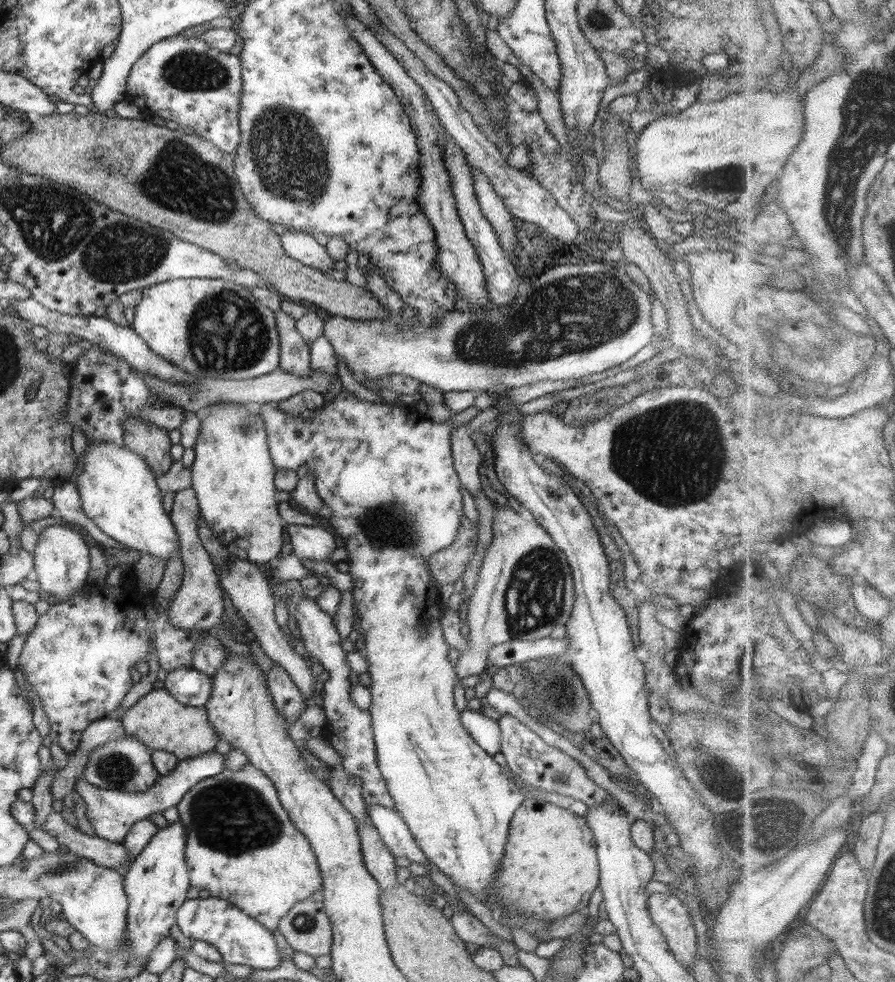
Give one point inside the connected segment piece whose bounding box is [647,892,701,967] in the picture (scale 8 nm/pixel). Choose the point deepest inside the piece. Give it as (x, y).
(669, 914)

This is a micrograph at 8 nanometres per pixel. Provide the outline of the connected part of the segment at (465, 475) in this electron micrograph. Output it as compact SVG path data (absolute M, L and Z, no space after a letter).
M451 426L451 438L453 445L451 447L455 471L458 473L461 486L472 495L476 496L480 492L480 452L470 439L471 433L467 431L466 426Z

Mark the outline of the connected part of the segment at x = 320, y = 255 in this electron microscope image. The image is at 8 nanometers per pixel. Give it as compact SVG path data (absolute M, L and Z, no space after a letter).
M287 231L280 235L284 253L292 259L314 269L334 269L334 260L327 254L327 248L316 242L309 233Z

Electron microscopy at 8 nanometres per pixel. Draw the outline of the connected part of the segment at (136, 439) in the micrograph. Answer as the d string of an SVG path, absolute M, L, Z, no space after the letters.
M140 417L123 422L125 445L140 455L155 473L165 473L173 463L170 455L170 438L163 428Z

